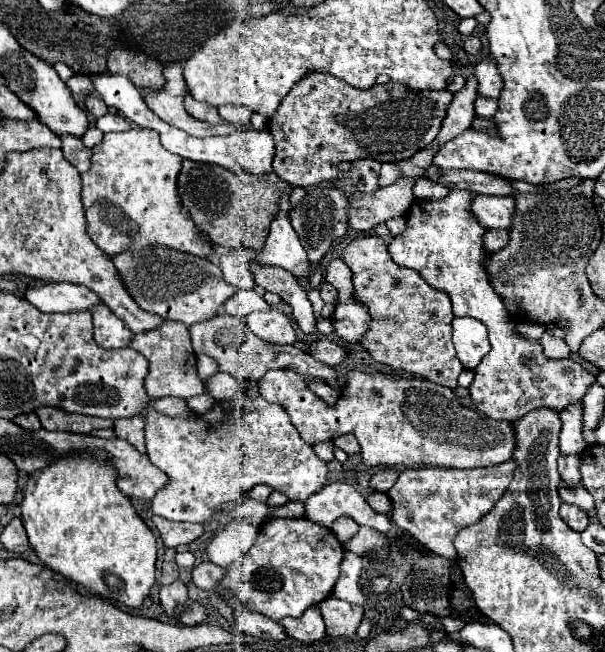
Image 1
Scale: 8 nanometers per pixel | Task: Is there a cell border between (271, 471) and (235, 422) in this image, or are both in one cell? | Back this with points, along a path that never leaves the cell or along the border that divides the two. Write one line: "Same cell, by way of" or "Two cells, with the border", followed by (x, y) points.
Same cell, by way of (252, 448)

